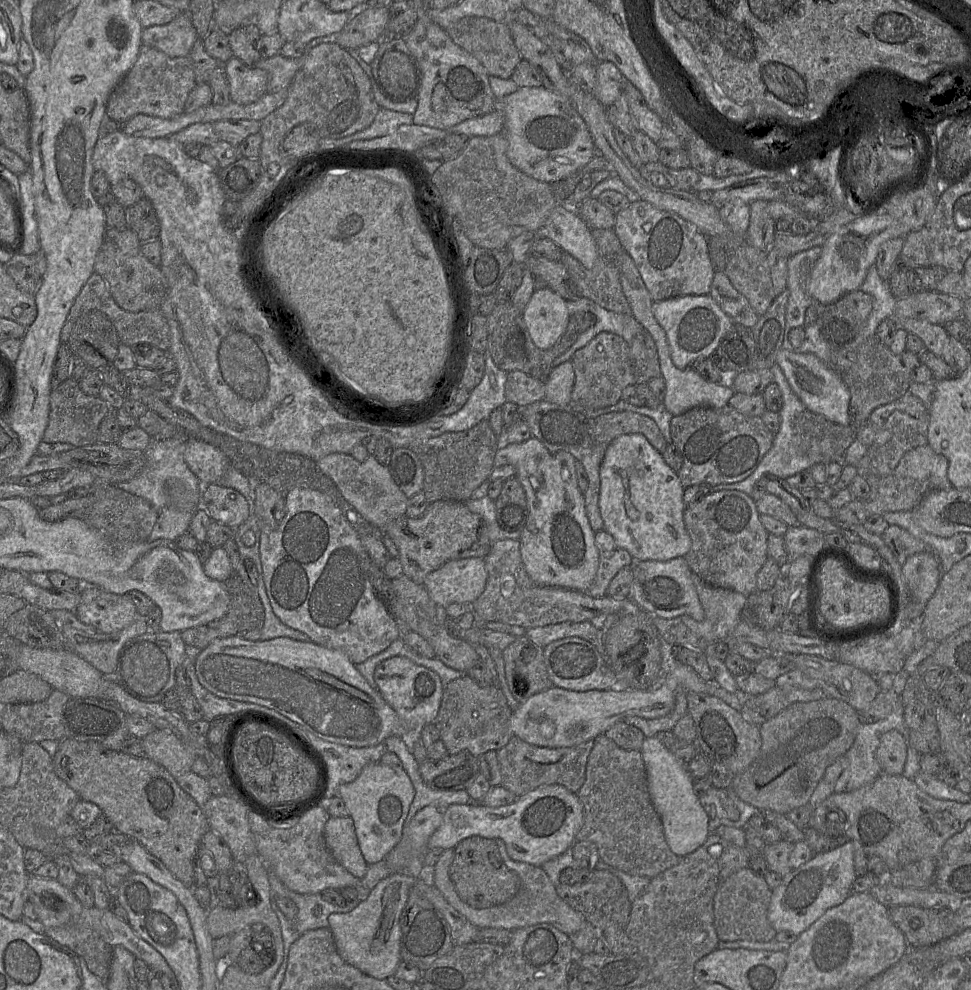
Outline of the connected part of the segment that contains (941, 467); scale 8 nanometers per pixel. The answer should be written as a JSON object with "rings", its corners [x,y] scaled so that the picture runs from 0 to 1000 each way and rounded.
{"rings":[[[956,448],[938,454],[931,459],[918,479],[906,484],[904,493],[896,493],[895,500],[886,506],[894,521],[908,521],[912,517],[941,516],[959,496],[980,492],[975,481],[976,469],[975,463],[962,457]]]}

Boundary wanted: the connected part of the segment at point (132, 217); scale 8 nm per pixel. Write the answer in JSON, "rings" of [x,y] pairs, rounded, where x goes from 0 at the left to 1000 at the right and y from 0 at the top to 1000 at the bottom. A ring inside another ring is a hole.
{"rings":[[[146,199],[130,210],[132,230],[136,231],[145,245],[164,240],[165,225],[156,203]]]}

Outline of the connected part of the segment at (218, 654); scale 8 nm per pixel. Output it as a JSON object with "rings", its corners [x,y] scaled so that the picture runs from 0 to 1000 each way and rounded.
{"rings":[[[294,643],[276,647],[226,644],[206,657],[200,671],[205,690],[219,702],[274,713],[339,749],[378,755],[403,742],[428,743],[432,737],[413,727],[355,659],[320,647]]]}

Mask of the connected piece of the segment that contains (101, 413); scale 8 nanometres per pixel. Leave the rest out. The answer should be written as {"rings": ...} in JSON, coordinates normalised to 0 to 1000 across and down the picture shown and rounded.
{"rings":[[[68,383],[51,397],[51,415],[43,445],[47,447],[71,447],[77,452],[100,446],[105,424],[114,416],[114,411],[104,402],[91,400],[82,392],[80,385]]]}

